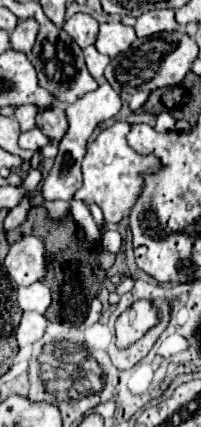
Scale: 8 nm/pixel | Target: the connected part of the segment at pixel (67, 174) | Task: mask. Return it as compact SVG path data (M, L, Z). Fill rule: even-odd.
M108 82L100 84L98 90L88 92L86 96L82 96L80 100L76 100L74 104L66 106L66 116L68 116L68 132L64 134L64 138L58 144L58 154L54 158L54 166L50 170L50 174L42 180L42 196L46 200L72 200L74 192L82 186L82 172L80 172L80 164L82 158L86 154L86 144L88 144L88 136L92 136L94 128L98 126L98 122L104 122L112 116L116 116L120 112L120 94L116 94L112 90L112 86Z

